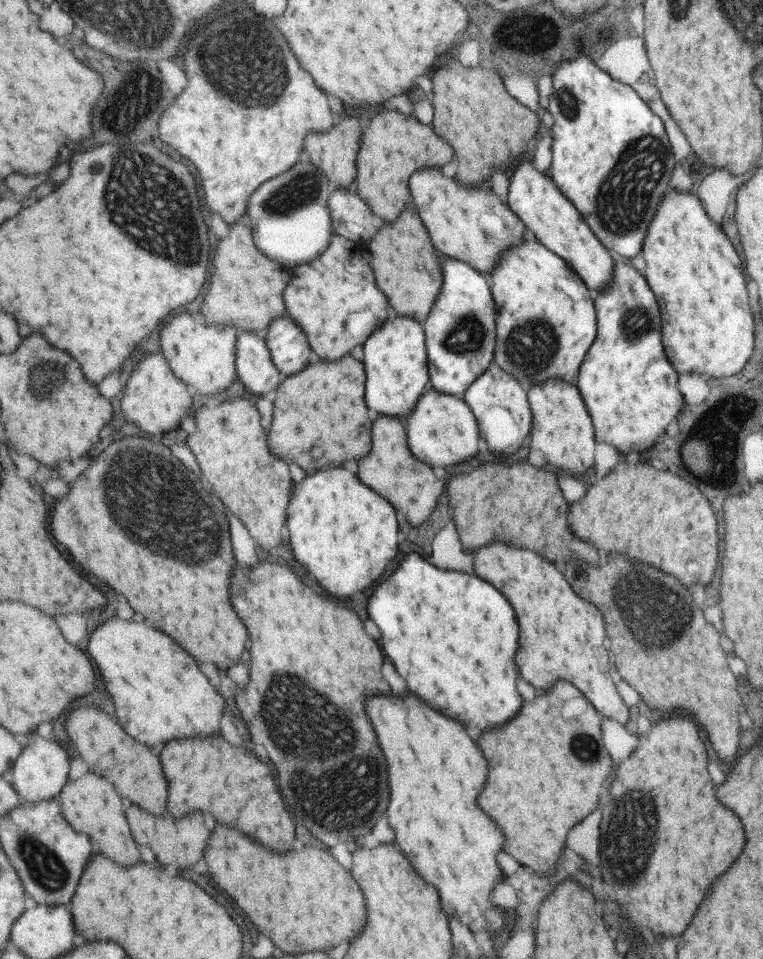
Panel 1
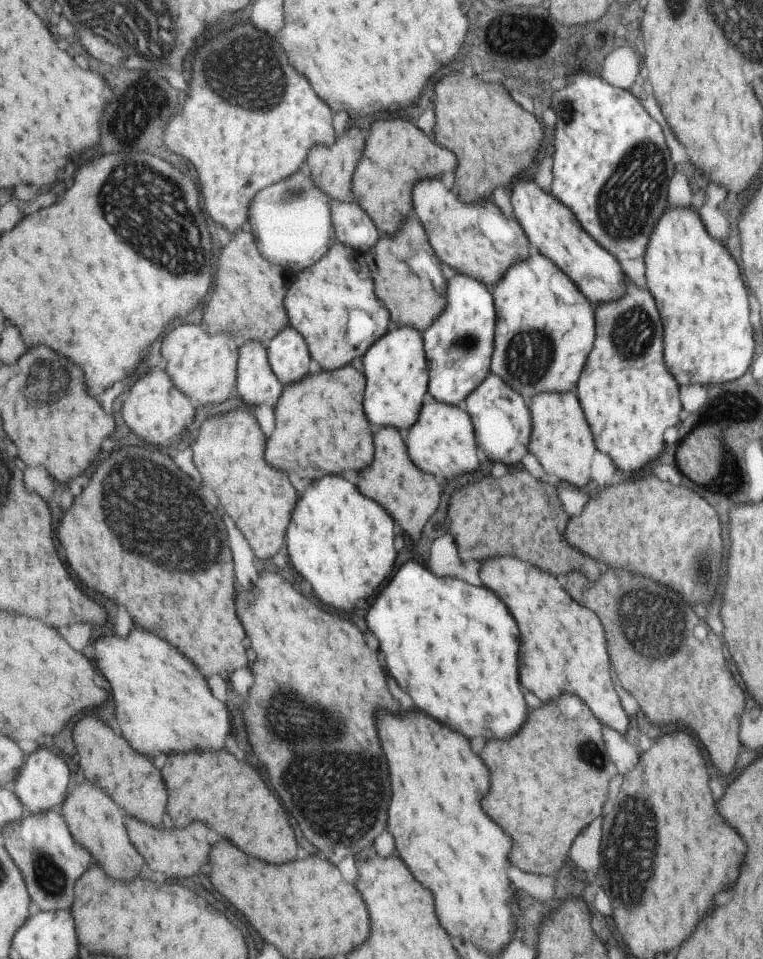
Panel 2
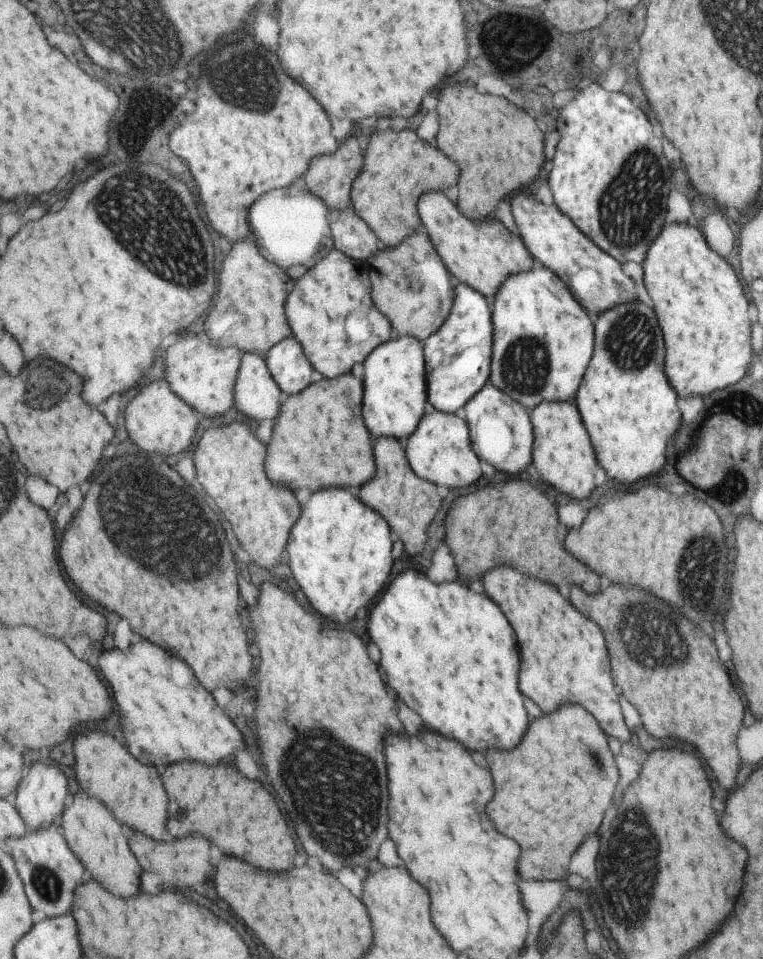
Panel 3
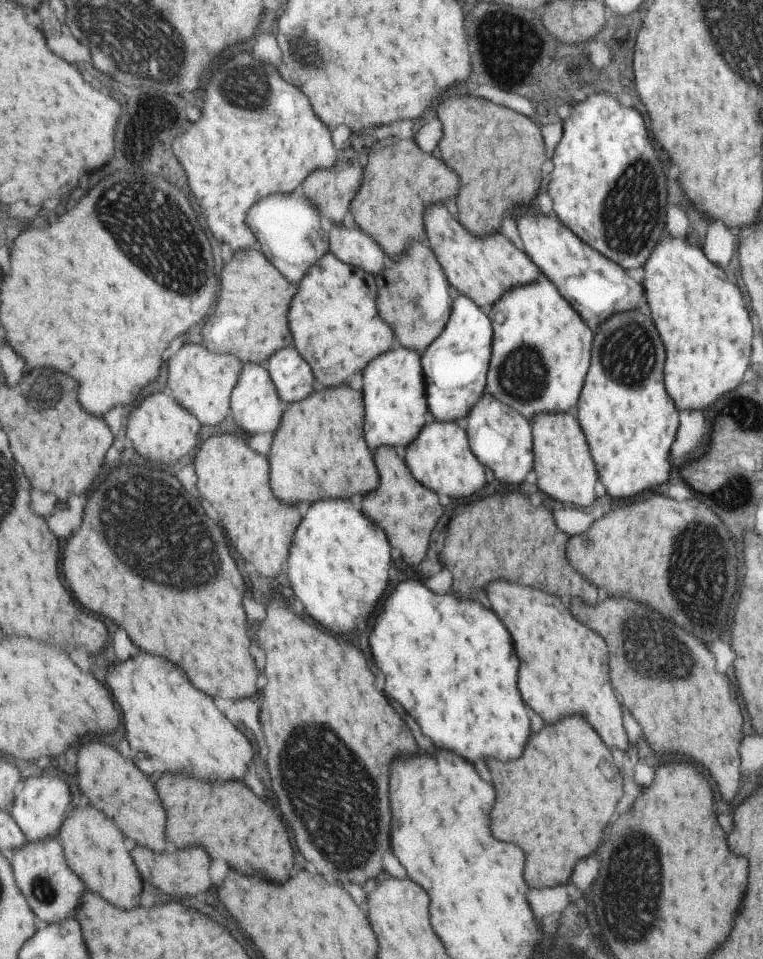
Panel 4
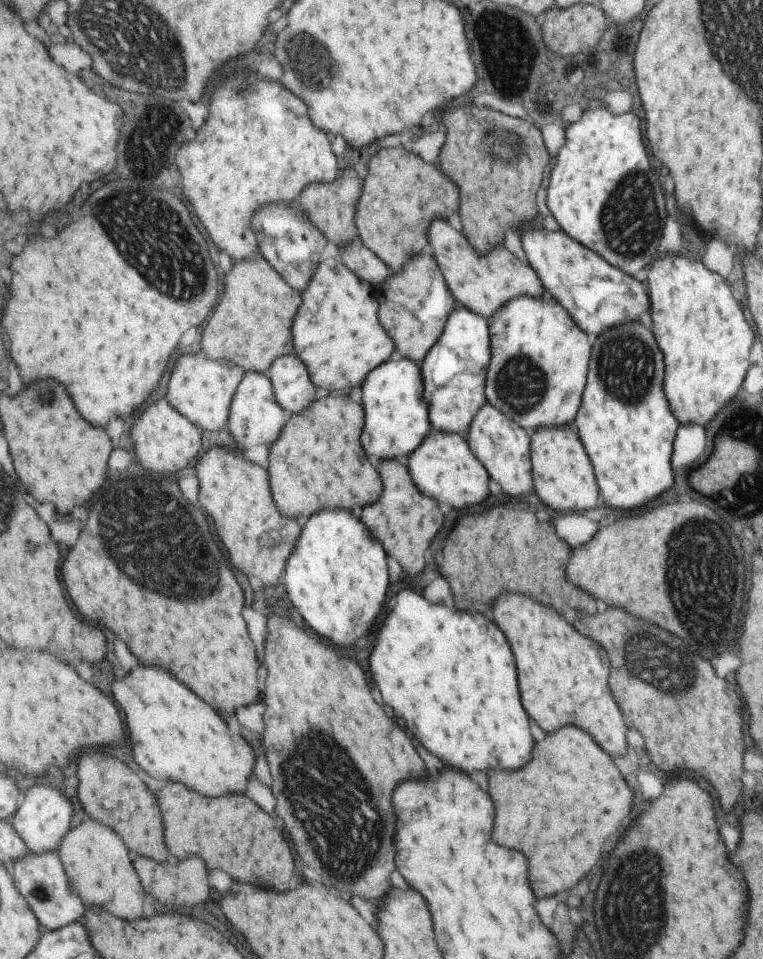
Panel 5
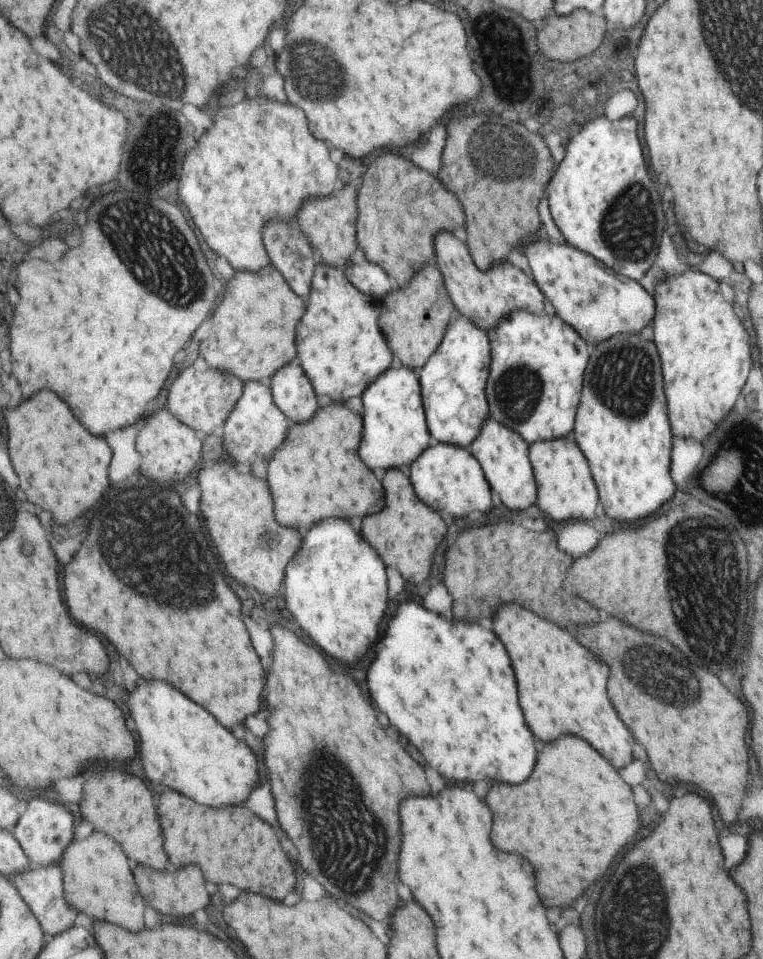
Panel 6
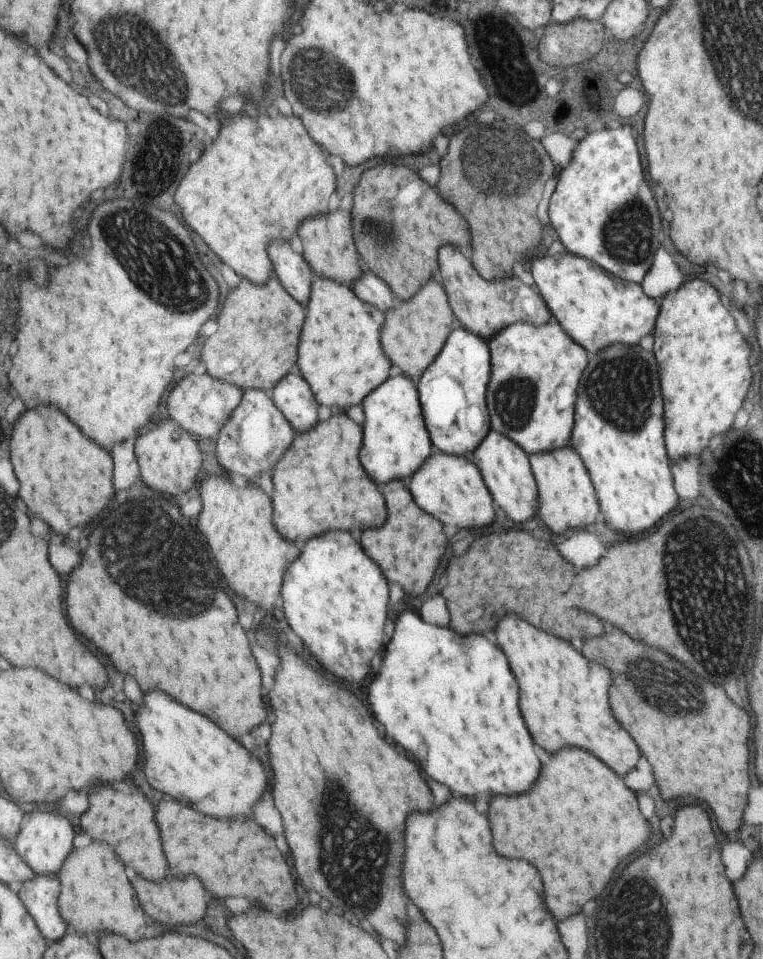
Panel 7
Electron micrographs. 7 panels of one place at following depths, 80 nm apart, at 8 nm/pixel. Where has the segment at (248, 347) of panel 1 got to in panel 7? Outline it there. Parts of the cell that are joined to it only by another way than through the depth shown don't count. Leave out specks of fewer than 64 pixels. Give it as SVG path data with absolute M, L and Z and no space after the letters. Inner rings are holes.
M249 389L232 418L224 424L216 438L216 460L224 472L237 486L254 484L267 472L273 472L277 463L292 448L295 430L291 421L274 403L270 393L261 389Z

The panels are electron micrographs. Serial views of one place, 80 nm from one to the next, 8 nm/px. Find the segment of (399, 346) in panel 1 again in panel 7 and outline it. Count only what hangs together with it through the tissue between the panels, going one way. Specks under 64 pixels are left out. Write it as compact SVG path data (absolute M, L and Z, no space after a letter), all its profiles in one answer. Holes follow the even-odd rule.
M394 371L389 380L364 400L367 416L361 462L377 484L391 480L408 482L435 454L432 437L425 422L417 382Z

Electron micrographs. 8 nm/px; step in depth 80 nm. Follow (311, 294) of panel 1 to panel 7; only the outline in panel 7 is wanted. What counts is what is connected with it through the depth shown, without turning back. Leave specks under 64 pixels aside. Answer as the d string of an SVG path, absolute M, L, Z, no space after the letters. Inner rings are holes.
M317 276L312 286L312 298L309 302L309 320L305 322L305 340L301 340L301 360L298 359L296 370L313 384L313 392L319 400L319 404L325 406L337 406L341 410L349 410L357 404L361 404L376 388L379 388L383 382L387 382L395 371L392 362L383 352L384 346L381 346L381 328L385 322L377 322L379 310L373 306L365 304L353 294L353 287L343 283L322 279Z

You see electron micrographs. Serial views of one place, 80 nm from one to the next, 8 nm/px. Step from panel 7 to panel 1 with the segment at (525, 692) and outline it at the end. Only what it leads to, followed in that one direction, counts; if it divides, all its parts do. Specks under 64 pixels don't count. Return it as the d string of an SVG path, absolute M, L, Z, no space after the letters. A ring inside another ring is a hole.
M494 542L472 554L477 574L501 588L501 594L517 616L519 644L515 664L519 676L537 690L545 690L557 680L571 682L575 688L585 692L585 698L593 708L597 708L597 712L601 712L601 716L625 724L627 708L623 706L607 670L610 656L603 648L605 630L599 610L569 590L567 582L559 574L559 567L553 568L534 552L505 546Z

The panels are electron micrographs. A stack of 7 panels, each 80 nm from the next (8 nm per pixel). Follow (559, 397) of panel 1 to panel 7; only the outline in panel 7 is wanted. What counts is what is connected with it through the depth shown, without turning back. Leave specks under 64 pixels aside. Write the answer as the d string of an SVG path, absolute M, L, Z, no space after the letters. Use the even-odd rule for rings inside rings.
M567 446L555 451L529 456L531 456L531 469L535 477L536 489L539 496L537 513L545 525L546 534L568 534L575 531L576 528L585 528L585 526L593 524L595 518L597 518L597 514L599 514L597 498L595 498L591 479L579 455L570 446Z

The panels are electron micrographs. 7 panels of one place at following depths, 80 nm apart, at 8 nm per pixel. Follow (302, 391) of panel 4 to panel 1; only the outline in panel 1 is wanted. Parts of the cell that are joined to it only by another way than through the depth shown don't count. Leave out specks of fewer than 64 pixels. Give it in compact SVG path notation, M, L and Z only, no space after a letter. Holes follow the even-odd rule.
M289 314L272 323L265 339L272 352L273 362L285 378L299 374L309 366L313 354L311 346L303 330Z

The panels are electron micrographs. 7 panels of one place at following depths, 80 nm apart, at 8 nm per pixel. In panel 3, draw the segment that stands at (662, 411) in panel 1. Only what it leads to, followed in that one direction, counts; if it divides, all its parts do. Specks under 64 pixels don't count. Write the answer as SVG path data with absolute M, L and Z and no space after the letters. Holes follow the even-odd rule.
M623 304L605 312L593 328L593 354L574 402L593 436L592 448L597 448L605 476L616 484L631 484L663 468L667 438L680 427L679 398L663 376L663 340L653 310L643 304Z

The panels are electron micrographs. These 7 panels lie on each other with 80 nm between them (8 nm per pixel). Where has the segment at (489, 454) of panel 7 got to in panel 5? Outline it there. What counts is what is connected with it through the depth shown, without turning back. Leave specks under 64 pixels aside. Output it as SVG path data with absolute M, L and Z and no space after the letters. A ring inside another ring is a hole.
M487 404L481 408L469 428L467 440L492 479L498 482L503 494L510 498L521 498L535 492L535 488L531 488L531 433L503 416L497 407Z

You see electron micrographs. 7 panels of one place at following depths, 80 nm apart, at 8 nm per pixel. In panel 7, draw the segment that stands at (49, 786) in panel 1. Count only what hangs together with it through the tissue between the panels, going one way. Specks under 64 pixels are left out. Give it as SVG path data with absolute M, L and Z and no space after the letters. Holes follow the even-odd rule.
M35 812L30 814L25 821L20 833L13 843L21 858L36 872L37 875L57 875L73 852L75 830L71 822L59 814L52 812Z

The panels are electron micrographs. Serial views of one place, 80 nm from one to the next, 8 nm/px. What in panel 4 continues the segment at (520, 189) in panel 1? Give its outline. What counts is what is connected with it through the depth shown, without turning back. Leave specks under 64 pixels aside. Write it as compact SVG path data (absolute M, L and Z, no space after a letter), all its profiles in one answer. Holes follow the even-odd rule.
M520 213L513 217L523 252L540 269L541 276L547 277L556 286L571 308L577 308L577 314L581 312L581 316L585 316L585 322L593 322L590 327L597 328L605 318L617 312L637 308L639 298L643 296L641 286L634 279L631 280L620 265L579 240L565 224L561 224L559 218L555 220Z

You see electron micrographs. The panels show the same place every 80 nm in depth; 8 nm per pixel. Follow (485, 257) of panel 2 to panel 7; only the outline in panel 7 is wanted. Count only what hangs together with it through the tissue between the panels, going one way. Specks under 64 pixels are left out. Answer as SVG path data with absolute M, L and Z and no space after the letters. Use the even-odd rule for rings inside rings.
M448 245L441 247L439 252L440 274L444 289L448 292L448 299L452 305L457 323L465 330L491 340L502 329L513 323L527 323L538 327L551 320L552 313L548 311L544 299L536 290L524 285L517 277L499 281L488 281L474 267L469 258L461 254L459 248Z

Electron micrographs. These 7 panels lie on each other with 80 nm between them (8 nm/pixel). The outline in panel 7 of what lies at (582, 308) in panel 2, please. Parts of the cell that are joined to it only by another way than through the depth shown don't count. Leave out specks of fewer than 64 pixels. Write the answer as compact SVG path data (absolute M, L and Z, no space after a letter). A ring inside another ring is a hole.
M553 319L549 320L547 324L538 327L528 325L527 323L513 323L509 327L502 329L502 331L497 334L497 336L491 338L488 343L491 345L490 351L492 352L493 365L493 377L489 383L489 410L492 416L492 430L500 432L504 437L508 437L508 439L513 441L518 447L524 449L524 453L527 456L555 451L556 449L569 446L567 442L571 438L576 388L579 384L581 370L583 370L585 364L587 364L587 354L585 354L584 348L581 348L576 341L573 341L572 337L570 337Z

